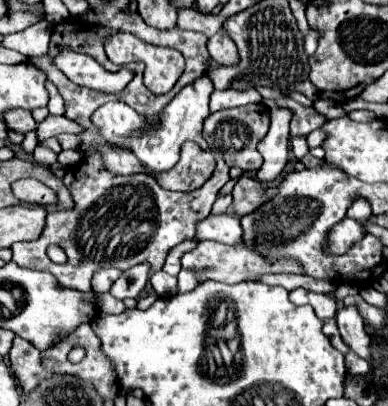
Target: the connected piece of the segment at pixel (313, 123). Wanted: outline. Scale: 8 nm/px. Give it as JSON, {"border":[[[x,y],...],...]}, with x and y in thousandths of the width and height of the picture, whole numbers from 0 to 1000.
{"border":[[[747,241],[711,246],[711,256],[758,276],[758,291],[747,300],[747,330],[753,335],[794,335],[804,320],[825,315],[840,300],[840,291],[825,286],[809,266],[784,266],[778,256],[768,256]]]}

